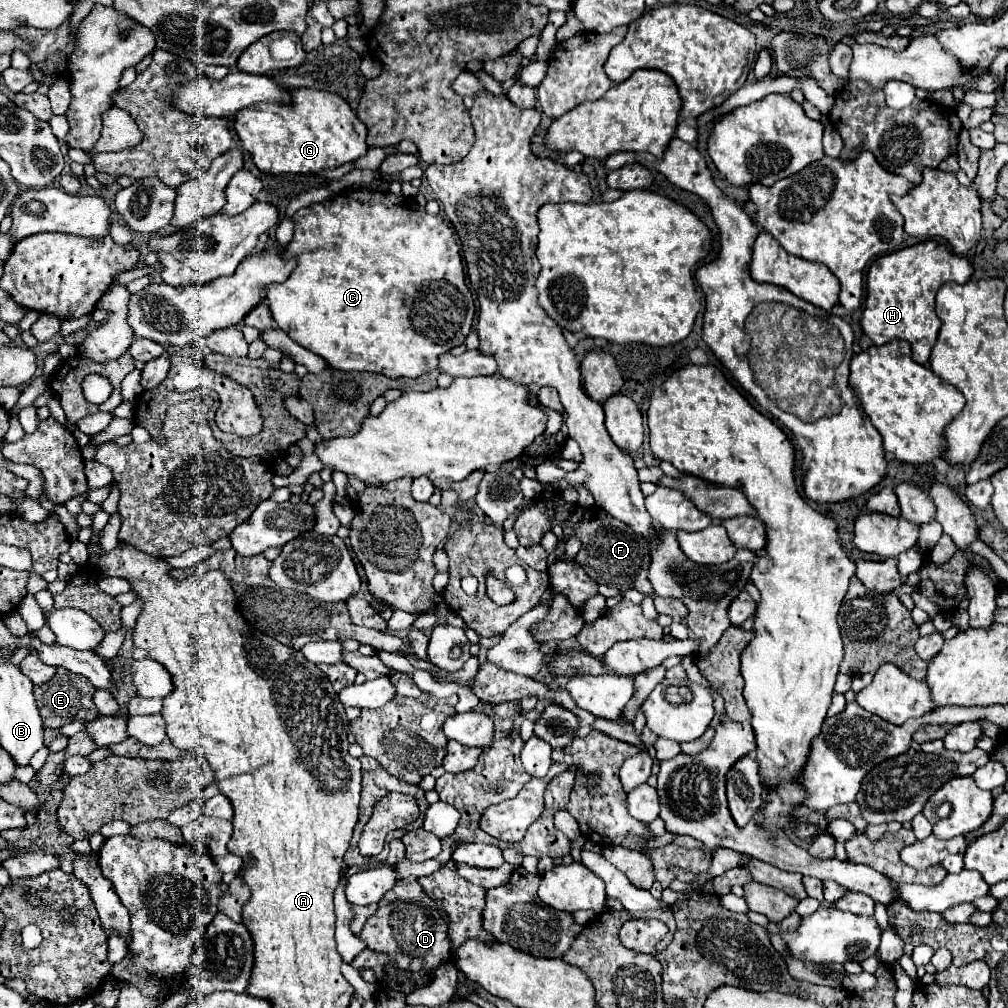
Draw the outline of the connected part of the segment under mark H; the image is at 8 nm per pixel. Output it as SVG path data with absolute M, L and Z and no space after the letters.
M936 241L916 243L912 247L878 257L868 269L866 305L862 311L862 331L874 341L884 345L892 339L904 339L912 347L912 359L924 365L930 359L930 351L936 343L942 321L934 311L934 295L942 283L966 283L972 277L972 265L968 259L950 253Z

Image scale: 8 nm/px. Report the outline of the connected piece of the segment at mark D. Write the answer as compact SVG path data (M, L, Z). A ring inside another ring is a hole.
M408 877L398 881L378 903L378 911L366 921L360 939L368 949L390 953L394 963L402 969L434 971L450 959L452 941L448 937L446 919L446 913L442 915L442 911L434 907L432 899L422 891L418 879Z

